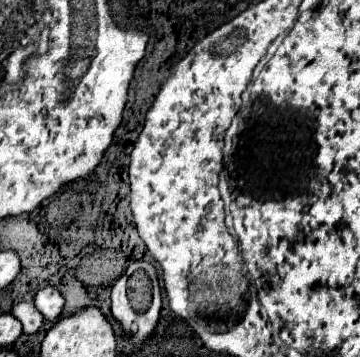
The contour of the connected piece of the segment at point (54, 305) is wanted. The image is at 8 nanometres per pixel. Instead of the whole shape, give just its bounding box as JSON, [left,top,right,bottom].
[34,286,64,320]

